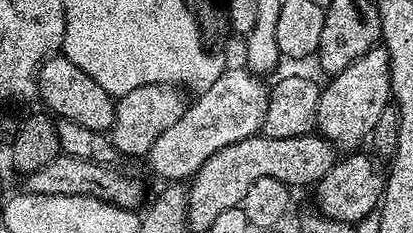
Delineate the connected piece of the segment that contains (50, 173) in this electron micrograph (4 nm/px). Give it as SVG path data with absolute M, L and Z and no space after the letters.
M60 154L55 157L55 161L43 165L43 169L35 169L35 173L24 176L25 185L23 187L31 194L47 194L54 197L82 195L83 197L99 198L116 207L124 207L128 211L136 212L146 202L145 187L139 180L132 179L131 176L116 171L117 169L116 166L107 163L83 161L83 157Z

